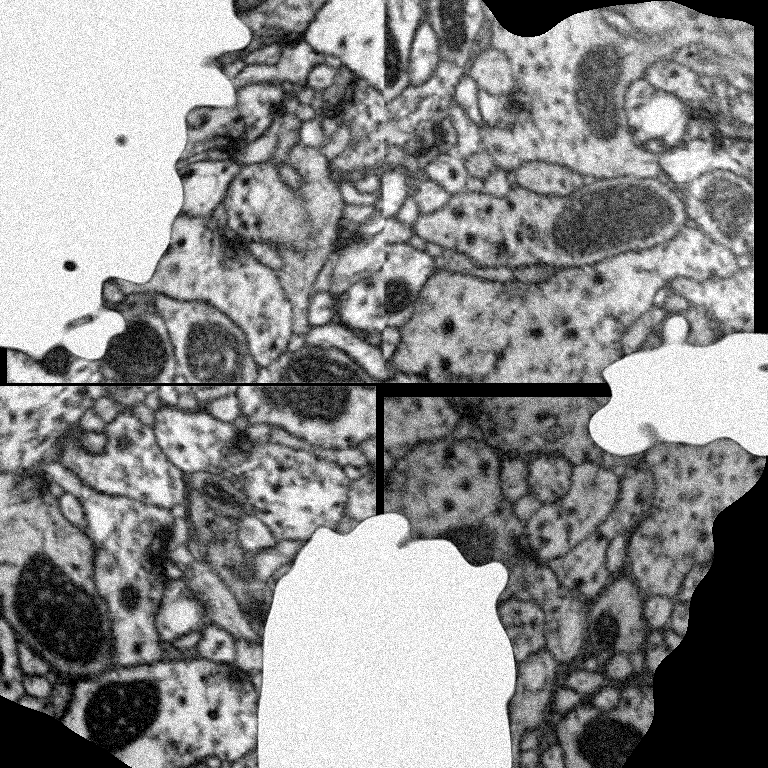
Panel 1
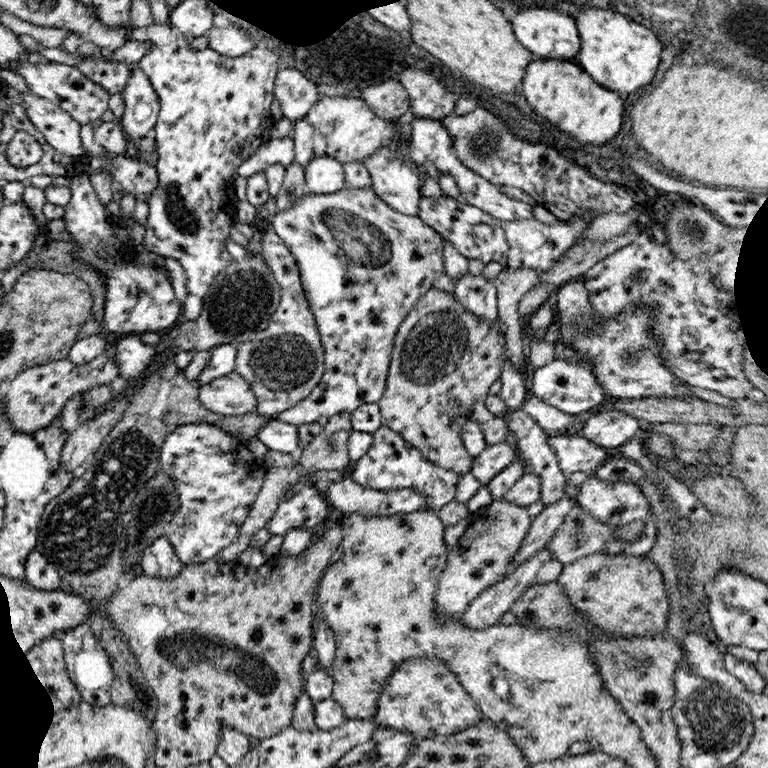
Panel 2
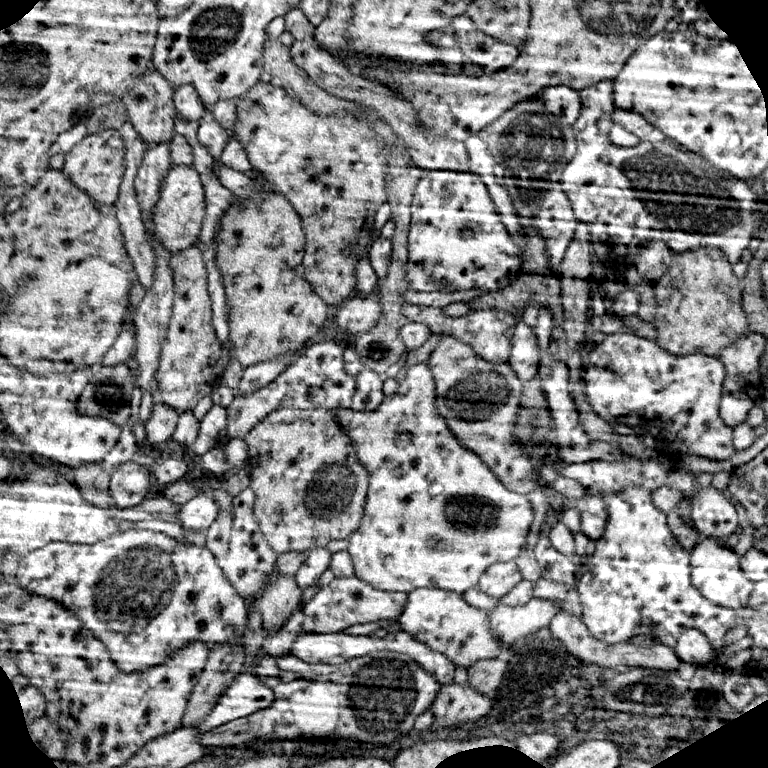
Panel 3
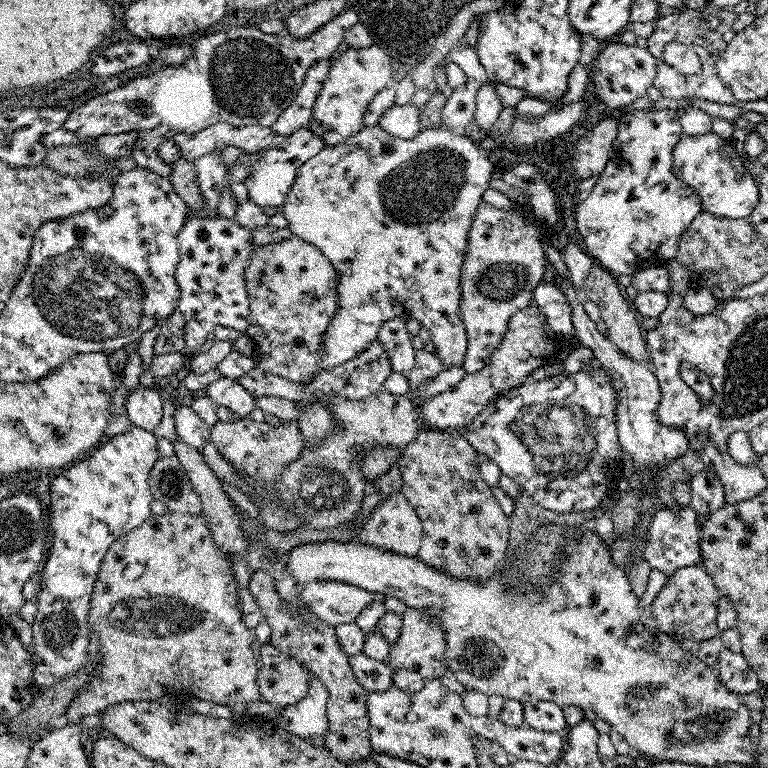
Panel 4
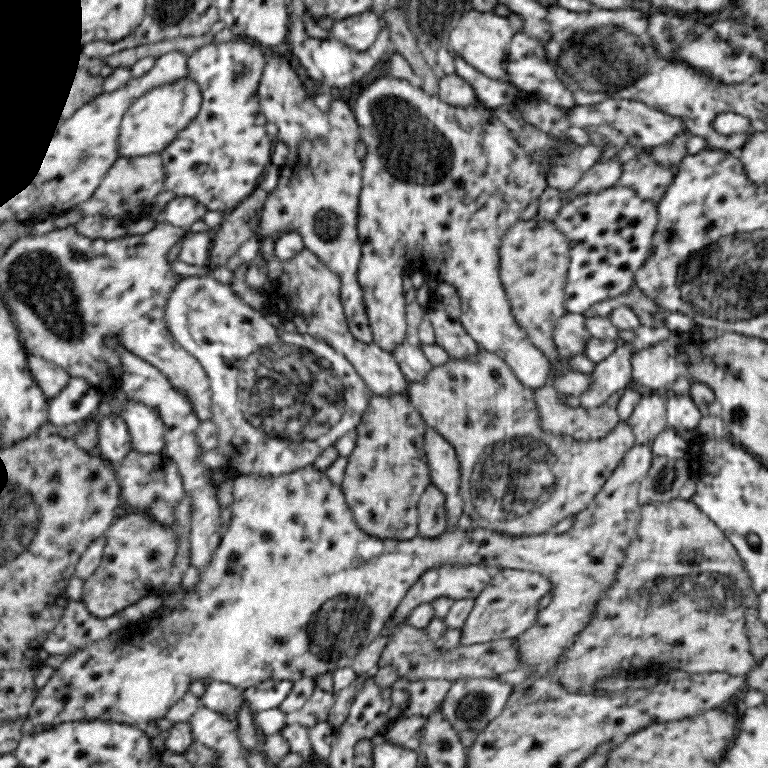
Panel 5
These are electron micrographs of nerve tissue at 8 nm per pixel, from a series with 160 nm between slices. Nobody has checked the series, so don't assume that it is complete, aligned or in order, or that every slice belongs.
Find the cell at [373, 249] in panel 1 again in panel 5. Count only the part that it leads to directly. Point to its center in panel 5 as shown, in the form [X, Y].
[533, 258]

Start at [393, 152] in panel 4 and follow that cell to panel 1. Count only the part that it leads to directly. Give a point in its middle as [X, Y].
[196, 259]

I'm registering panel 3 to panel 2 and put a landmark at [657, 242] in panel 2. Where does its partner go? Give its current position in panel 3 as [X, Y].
[168, 713]

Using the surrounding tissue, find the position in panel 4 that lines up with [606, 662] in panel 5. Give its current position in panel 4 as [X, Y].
[206, 691]

